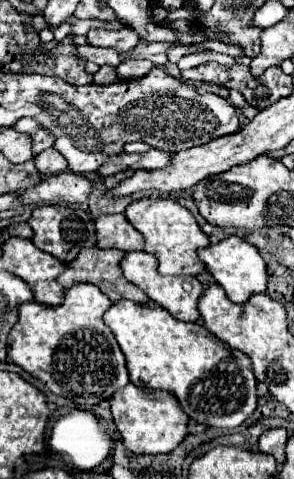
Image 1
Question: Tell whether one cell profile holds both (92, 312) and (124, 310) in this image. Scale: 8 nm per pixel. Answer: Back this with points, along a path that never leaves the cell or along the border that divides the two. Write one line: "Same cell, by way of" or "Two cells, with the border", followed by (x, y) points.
Two cells, with the border (113, 303), (103, 315), (103, 321), (114, 333), (117, 343), (124, 353), (130, 382)

